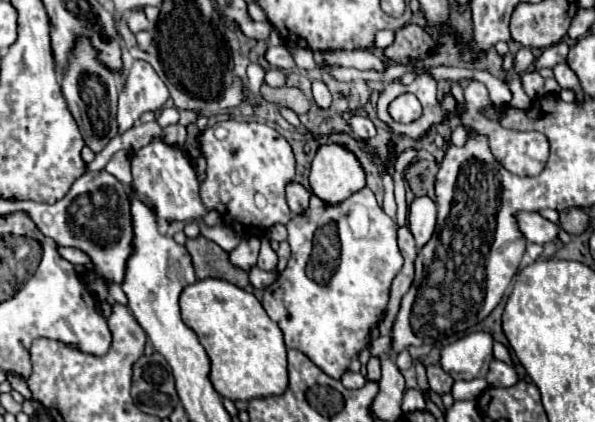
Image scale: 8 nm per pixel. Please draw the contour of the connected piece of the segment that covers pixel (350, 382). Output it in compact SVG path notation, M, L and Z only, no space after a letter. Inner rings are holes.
M347 370L347 372L341 376L341 382L343 382L343 386L345 386L345 388L355 390L355 388L361 388L367 380L365 380L359 372L351 372L351 370Z

